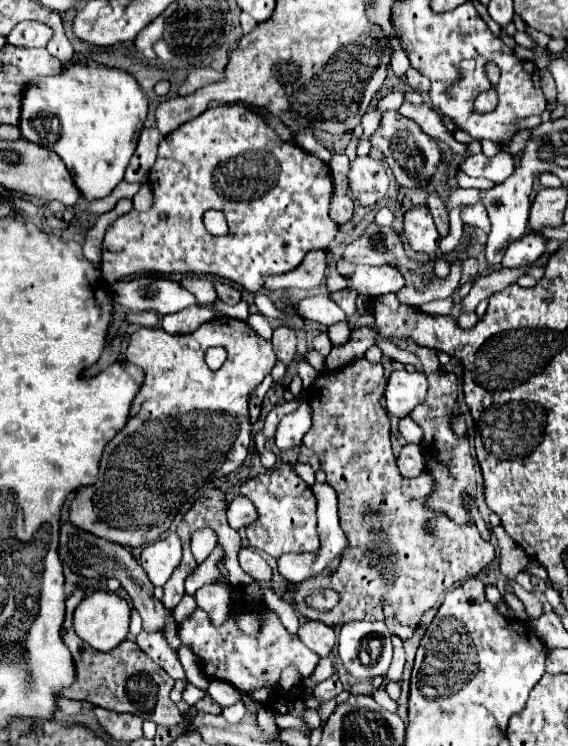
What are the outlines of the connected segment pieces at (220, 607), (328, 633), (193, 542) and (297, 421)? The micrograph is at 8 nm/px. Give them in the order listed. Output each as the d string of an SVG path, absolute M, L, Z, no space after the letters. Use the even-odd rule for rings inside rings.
M220 572L220 578L204 588L200 588L194 598L196 604L206 610L212 618L212 622L224 622L224 614L228 614L228 602L230 602L230 582L224 572Z
M308 620L300 626L298 630L298 636L300 640L312 650L316 652L318 656L328 656L336 644L336 634L330 626L322 624L322 622L316 622L316 620Z
M200 528L190 536L190 548L194 554L194 560L202 564L208 554L216 548L216 532L212 528Z
M302 402L294 412L284 416L276 430L276 446L278 448L294 448L302 444L302 436L308 432L312 424L312 410L308 402Z

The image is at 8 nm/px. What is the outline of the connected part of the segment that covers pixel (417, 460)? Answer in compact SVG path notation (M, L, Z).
M406 444L396 458L396 466L404 478L414 478L418 476L426 466L424 466L424 454L418 444Z

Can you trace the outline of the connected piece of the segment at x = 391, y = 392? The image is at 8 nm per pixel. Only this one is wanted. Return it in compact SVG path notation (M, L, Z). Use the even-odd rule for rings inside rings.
M392 372L386 384L386 410L396 418L406 418L426 398L426 376L418 372Z

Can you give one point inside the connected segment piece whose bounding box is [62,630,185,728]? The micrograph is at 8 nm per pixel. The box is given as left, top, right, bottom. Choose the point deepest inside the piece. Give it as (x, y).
(125, 679)

